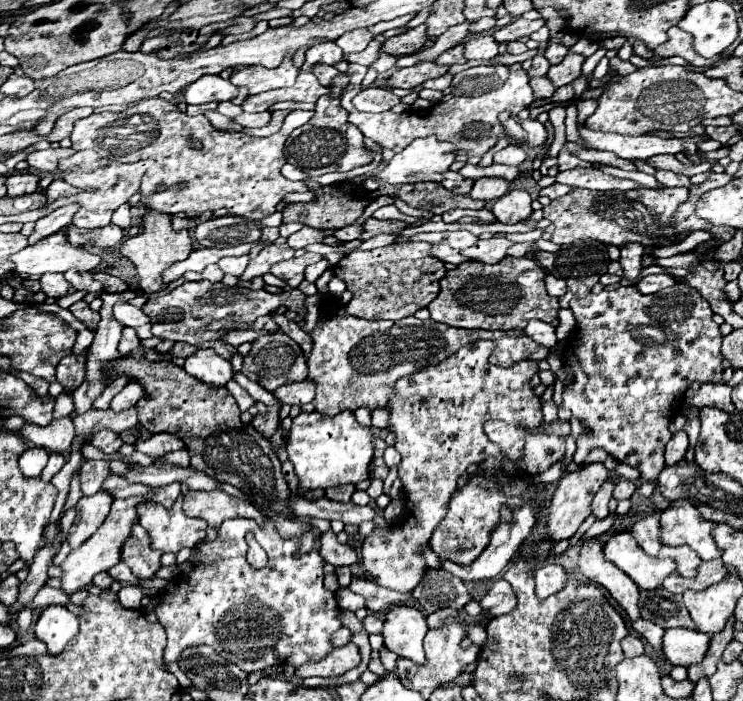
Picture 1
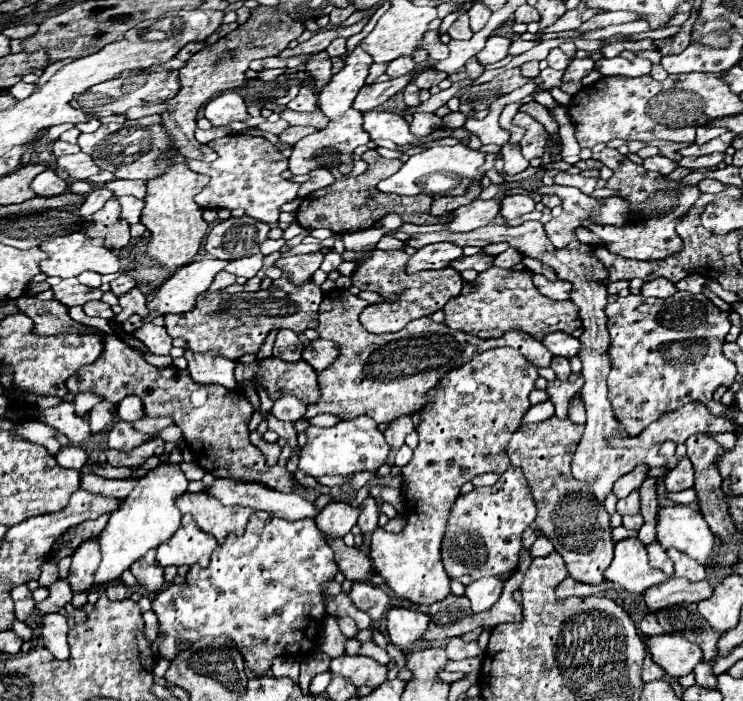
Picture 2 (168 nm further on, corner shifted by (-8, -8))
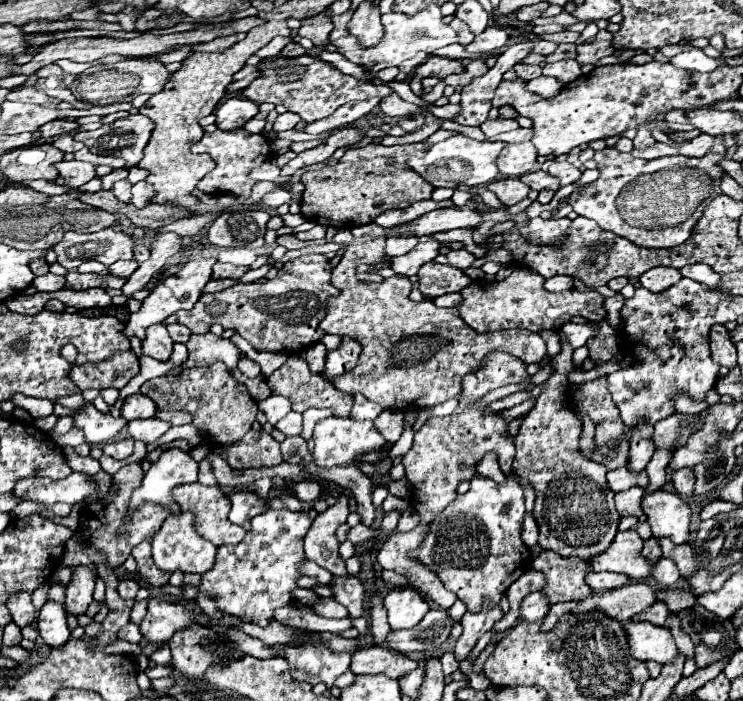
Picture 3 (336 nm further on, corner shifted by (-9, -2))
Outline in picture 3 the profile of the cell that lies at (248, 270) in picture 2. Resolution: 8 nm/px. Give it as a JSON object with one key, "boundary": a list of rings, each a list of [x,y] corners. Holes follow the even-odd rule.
{"boundary":[[[226,249],[218,253],[220,263],[232,263],[232,265],[252,265],[256,261],[256,251],[254,249]]]}

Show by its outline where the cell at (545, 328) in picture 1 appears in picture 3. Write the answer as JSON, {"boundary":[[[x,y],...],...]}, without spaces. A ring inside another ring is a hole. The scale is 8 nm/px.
{"boundary":[[[566,323],[562,329],[560,329],[560,335],[566,337],[566,341],[570,343],[572,349],[578,349],[582,345],[586,345],[586,341],[594,335],[590,323],[586,325],[576,325],[576,323]]]}

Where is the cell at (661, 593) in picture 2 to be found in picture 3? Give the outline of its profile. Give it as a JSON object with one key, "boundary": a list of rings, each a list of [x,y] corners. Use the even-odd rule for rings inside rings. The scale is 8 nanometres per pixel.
{"boundary":[[[628,583],[620,589],[612,589],[612,591],[604,591],[604,593],[594,593],[590,597],[586,597],[580,603],[556,603],[550,607],[548,615],[542,621],[542,631],[550,631],[554,627],[554,623],[564,615],[564,613],[586,613],[592,609],[600,609],[606,615],[620,619],[622,623],[630,623],[632,617],[640,611],[644,611],[646,607],[654,605],[656,599],[656,589],[648,583]]]}

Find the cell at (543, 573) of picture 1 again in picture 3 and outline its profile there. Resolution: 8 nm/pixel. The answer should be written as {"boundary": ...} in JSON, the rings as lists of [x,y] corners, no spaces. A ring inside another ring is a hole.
{"boundary":[[[590,571],[586,575],[586,585],[592,587],[594,591],[606,591],[606,589],[618,589],[622,585],[626,585],[630,579],[626,579],[626,575],[620,573],[594,573]]]}

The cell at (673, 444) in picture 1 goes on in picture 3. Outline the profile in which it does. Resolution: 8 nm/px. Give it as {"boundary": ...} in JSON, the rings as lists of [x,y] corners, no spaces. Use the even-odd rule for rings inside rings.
{"boundary":[[[682,467],[682,469],[676,469],[672,473],[672,483],[674,483],[674,489],[684,495],[684,497],[690,497],[692,491],[694,491],[694,471],[692,467]]]}

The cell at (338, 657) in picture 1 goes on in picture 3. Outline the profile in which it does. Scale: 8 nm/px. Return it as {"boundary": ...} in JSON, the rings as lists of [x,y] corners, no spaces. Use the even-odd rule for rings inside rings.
{"boundary":[[[378,645],[364,647],[356,653],[352,653],[350,669],[354,675],[388,675],[392,679],[398,679],[400,675],[412,671],[418,663],[404,657],[402,653],[390,653]]]}

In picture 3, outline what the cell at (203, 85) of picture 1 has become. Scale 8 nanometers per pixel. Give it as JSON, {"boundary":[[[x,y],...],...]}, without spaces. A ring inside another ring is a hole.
{"boundary":[[[228,97],[216,107],[216,127],[230,131],[242,127],[258,113],[258,105],[244,97]]]}

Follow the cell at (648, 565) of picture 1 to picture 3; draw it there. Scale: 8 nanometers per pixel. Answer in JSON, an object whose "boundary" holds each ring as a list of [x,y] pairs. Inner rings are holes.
{"boundary":[[[634,529],[618,531],[612,545],[590,561],[592,571],[622,573],[636,581],[646,579],[652,573],[652,563],[642,555],[642,543],[644,541]]]}

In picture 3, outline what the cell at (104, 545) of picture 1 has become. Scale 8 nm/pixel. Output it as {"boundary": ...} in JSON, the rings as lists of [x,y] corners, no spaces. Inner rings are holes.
{"boundary":[[[168,449],[160,455],[156,463],[146,471],[142,485],[132,493],[130,511],[136,511],[142,503],[158,503],[170,509],[170,513],[180,513],[180,507],[172,503],[170,489],[182,483],[194,483],[198,477],[198,463],[182,449]]]}

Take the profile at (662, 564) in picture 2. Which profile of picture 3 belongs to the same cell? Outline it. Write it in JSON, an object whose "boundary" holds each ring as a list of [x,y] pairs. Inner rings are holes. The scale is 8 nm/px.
{"boundary":[[[660,557],[658,563],[654,563],[654,571],[652,571],[652,577],[664,585],[664,587],[672,587],[680,581],[680,573],[678,573],[678,567],[674,567],[674,561],[672,559],[666,559],[666,557]]]}

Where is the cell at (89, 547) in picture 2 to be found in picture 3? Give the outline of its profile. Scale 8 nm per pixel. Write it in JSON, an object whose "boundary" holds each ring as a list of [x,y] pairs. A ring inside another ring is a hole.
{"boundary":[[[76,567],[72,573],[72,581],[66,587],[66,611],[80,615],[86,613],[92,603],[92,591],[96,585],[96,573],[90,567]]]}

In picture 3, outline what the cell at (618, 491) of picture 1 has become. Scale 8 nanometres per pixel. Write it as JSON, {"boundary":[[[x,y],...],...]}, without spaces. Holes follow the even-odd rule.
{"boundary":[[[632,487],[628,491],[622,491],[622,493],[616,493],[616,507],[618,507],[618,513],[622,517],[626,515],[634,515],[634,517],[642,517],[642,507],[640,507],[640,501],[644,497],[644,489],[642,487]]]}

